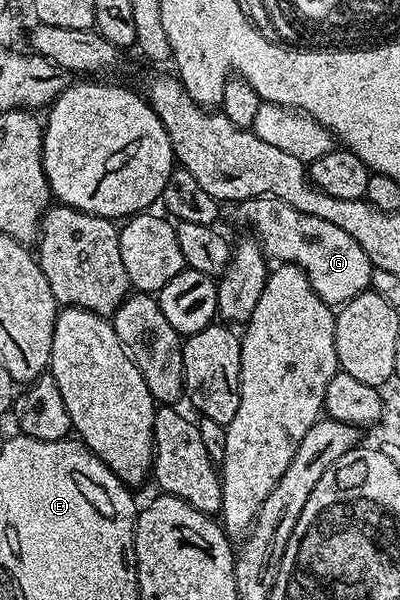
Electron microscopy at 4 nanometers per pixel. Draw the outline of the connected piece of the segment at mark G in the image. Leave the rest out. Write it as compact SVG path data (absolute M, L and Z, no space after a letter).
M249 198L237 203L236 210L239 220L251 230L247 231L262 247L267 259L287 266L299 266L304 276L308 276L308 284L312 284L316 296L320 296L320 300L324 300L331 308L341 308L344 303L351 302L357 294L371 289L372 267L364 248L360 248L360 244L356 244L356 240L352 240L348 232L336 228L336 224L328 224L328 220L320 220L320 216L308 216L304 212L296 212L296 208L284 204L278 198Z

